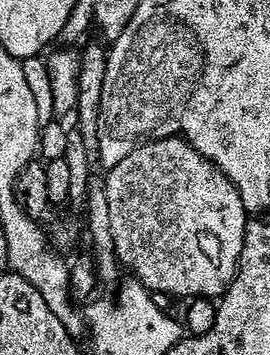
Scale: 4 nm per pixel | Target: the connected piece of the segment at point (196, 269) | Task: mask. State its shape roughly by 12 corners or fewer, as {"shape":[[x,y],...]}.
{"shape":[[181,138],[104,176],[118,263],[162,296],[238,277],[240,190]]}

